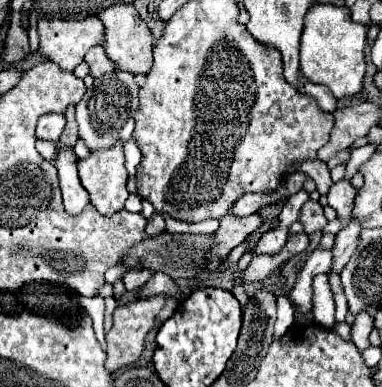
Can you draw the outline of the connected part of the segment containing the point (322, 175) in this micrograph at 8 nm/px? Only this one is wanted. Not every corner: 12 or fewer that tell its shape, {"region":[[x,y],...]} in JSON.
{"region":[[319,159],[301,163],[303,171],[317,183],[317,191],[327,195],[333,185],[327,163]]}

